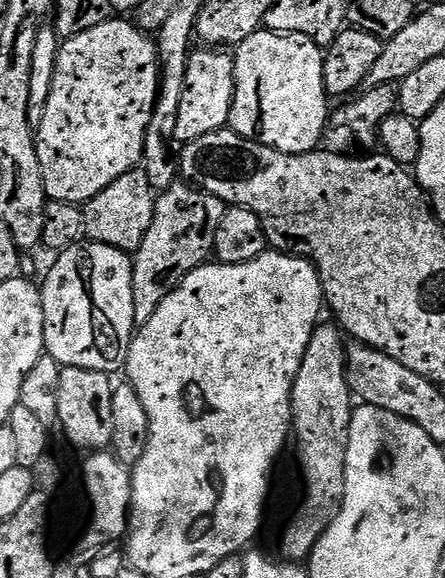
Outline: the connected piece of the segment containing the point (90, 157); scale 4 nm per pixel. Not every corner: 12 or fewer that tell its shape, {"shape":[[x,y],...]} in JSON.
{"shape":[[109,19],[61,44],[35,130],[48,201],[141,164],[157,42]]}

